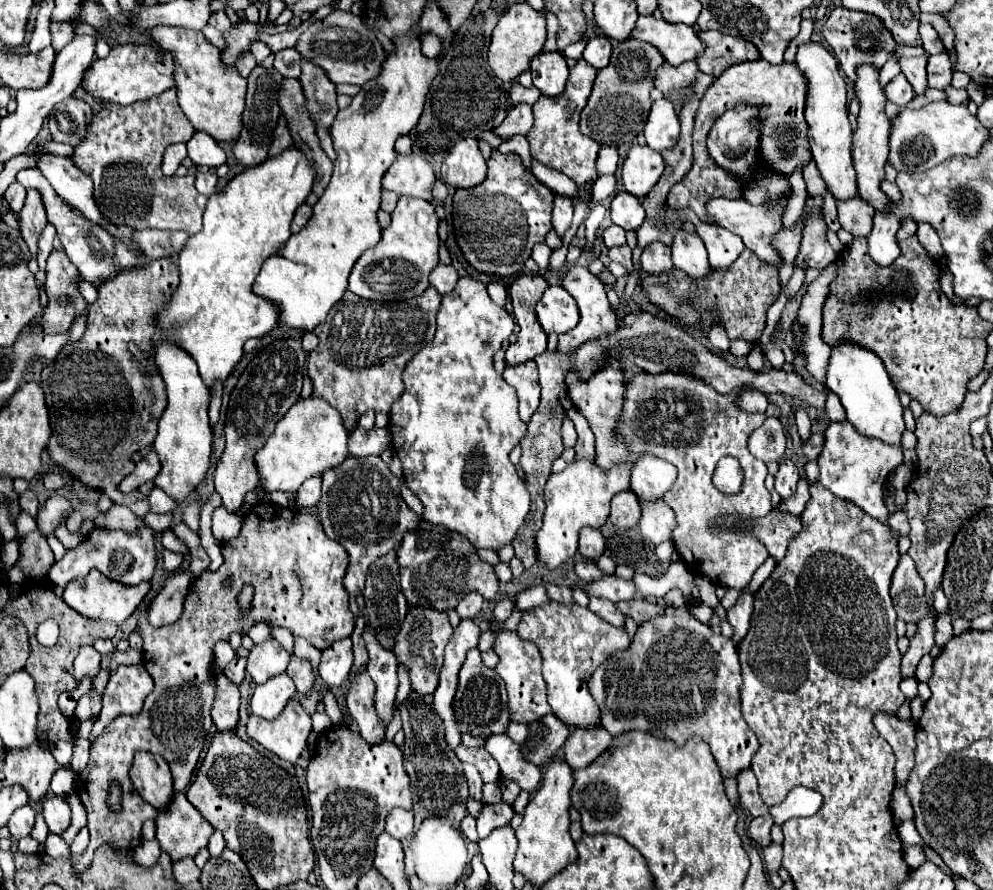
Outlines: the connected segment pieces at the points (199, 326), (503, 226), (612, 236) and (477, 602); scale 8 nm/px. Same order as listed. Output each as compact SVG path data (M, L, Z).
M292 142L282 154L270 156L256 166L244 168L236 174L222 192L214 192L208 198L208 206L204 212L204 228L202 232L194 234L184 250L178 256L180 264L180 284L174 292L172 302L158 314L158 334L156 342L162 338L162 330L172 330L168 334L170 342L178 342L198 364L198 372L202 374L204 382L212 386L216 380L226 380L228 374L234 370L238 360L242 358L242 346L248 338L264 336L278 324L280 306L276 302L268 302L266 298L254 294L252 282L260 272L264 260L272 254L278 254L286 240L290 238L290 222L294 212L300 204L306 202L312 182L314 182L314 162L308 158L296 142Z
M498 148L492 150L488 160L488 176L486 180L472 190L456 190L452 220L456 230L456 240L466 260L480 272L500 274L504 278L512 278L520 274L524 260L530 258L534 244L544 242L546 232L552 228L552 208L554 208L554 192L546 188L524 164L516 152L502 154Z
M612 224L612 226L608 226L608 228L604 230L602 240L604 240L606 248L612 248L612 246L618 246L618 244L624 244L624 242L626 242L626 232L624 232L624 228Z
M472 592L472 594L468 594L468 596L462 598L462 602L456 606L456 612L458 612L458 616L462 620L476 618L480 614L480 610L482 610L482 604L484 604L484 598L480 594Z

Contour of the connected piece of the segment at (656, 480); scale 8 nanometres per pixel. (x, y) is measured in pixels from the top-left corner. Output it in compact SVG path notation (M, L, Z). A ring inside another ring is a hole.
M640 454L632 470L632 492L644 500L660 498L676 480L676 466L654 454Z

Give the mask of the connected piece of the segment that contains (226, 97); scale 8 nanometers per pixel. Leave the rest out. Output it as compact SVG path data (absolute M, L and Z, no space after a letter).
M158 26L150 32L152 38L164 48L172 50L176 58L176 90L178 102L188 120L196 130L210 134L216 142L232 144L240 138L242 130L242 112L246 96L246 80L238 70L224 70L220 66L220 54L214 44L210 44L202 32L188 28L166 28Z

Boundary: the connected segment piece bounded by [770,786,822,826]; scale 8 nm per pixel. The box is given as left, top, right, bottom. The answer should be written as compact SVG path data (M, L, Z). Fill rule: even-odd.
M796 786L788 792L786 800L782 804L776 804L770 808L770 814L774 816L776 824L784 824L790 818L796 816L814 816L822 806L822 794L812 788Z

